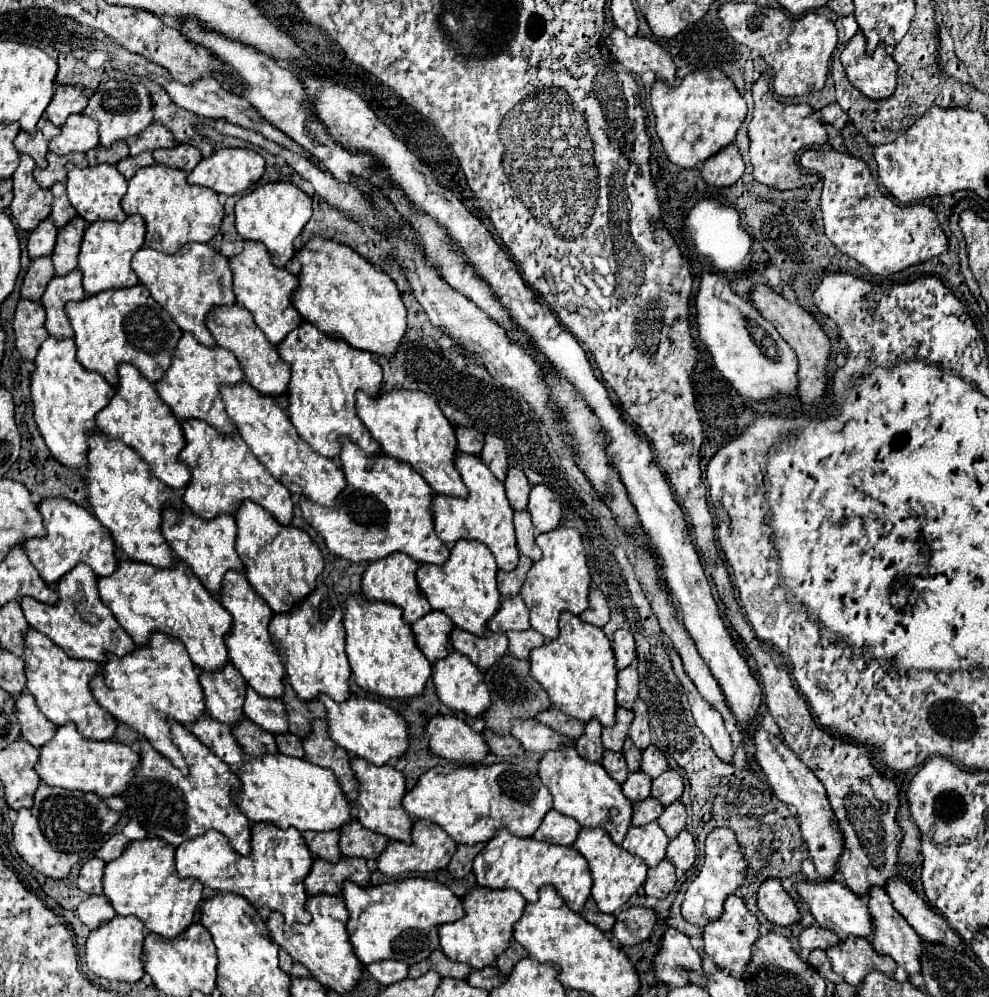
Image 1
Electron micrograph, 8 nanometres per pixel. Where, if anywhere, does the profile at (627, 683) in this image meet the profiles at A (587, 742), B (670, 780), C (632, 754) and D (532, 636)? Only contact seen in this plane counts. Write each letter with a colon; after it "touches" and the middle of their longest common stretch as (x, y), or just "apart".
A: apart
B: apart
C: apart
D: apart

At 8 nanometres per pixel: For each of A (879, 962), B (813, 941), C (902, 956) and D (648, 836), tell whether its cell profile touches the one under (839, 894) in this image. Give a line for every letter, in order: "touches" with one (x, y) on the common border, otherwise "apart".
A: touches (855, 936)
B: touches (829, 930)
C: touches (870, 916)
D: apart

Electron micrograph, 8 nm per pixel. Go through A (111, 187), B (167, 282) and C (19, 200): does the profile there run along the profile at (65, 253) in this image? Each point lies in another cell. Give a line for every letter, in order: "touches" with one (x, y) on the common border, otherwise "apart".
A: touches (82, 218)
B: apart
C: apart

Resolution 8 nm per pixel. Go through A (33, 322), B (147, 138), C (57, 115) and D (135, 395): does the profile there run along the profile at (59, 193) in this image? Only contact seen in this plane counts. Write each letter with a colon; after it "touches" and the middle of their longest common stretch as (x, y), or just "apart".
A: apart
B: apart
C: apart
D: apart

